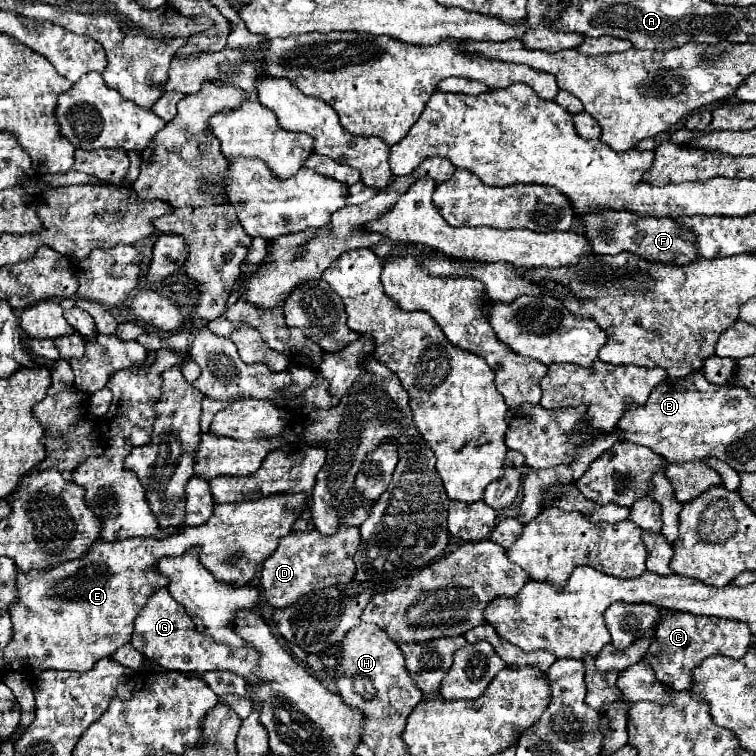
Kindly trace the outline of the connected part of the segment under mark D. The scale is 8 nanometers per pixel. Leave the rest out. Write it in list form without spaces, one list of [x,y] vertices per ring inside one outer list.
[[[339,527],[335,535],[321,535],[317,529],[311,529],[311,531],[293,531],[289,535],[285,535],[279,541],[275,553],[271,557],[267,557],[265,563],[263,563],[263,571],[261,571],[261,587],[263,587],[261,595],[263,595],[263,599],[269,605],[273,605],[273,607],[283,609],[289,603],[297,601],[299,595],[305,595],[305,593],[309,593],[313,589],[331,587],[331,585],[341,587],[343,583],[349,583],[355,577],[353,555],[357,553],[359,543],[361,543],[361,535],[359,535],[357,527]]]

